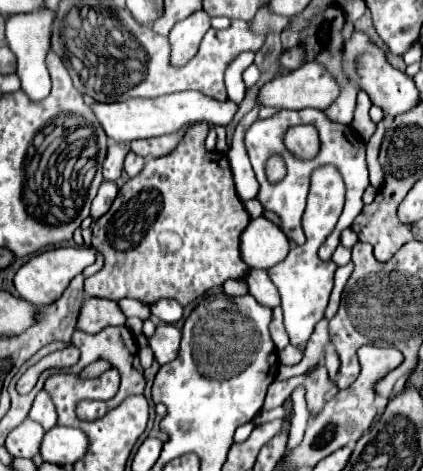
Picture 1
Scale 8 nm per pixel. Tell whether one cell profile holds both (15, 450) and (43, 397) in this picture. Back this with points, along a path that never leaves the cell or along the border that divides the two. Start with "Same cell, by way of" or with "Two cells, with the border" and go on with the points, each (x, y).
Two cells, with the border (29, 416), (33, 420), (36, 420), (38, 423), (40, 423), (40, 425), (42, 425), (42, 427), (45, 429), (45, 431)

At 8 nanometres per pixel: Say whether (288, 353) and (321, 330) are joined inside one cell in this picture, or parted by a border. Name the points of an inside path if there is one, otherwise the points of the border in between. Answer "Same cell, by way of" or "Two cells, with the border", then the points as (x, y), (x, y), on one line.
Two cells, with the border (279, 364), (285, 366), (297, 365), (304, 358), (304, 349)

